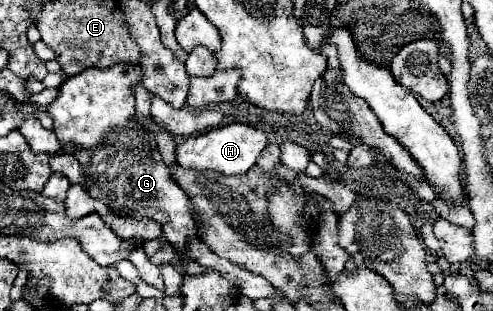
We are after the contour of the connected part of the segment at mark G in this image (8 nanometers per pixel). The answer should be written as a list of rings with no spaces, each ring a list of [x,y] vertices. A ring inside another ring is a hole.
[[[127,62],[113,64],[105,70],[85,70],[83,74],[69,76],[61,84],[59,94],[47,106],[47,112],[53,118],[53,130],[61,144],[79,144],[65,148],[77,148],[73,154],[83,166],[87,192],[105,202],[119,216],[147,216],[159,222],[163,236],[183,252],[187,238],[197,236],[189,198],[169,176],[159,150],[151,148],[147,134],[127,134],[137,130],[133,122],[133,86],[137,82],[141,82],[141,68]]]

